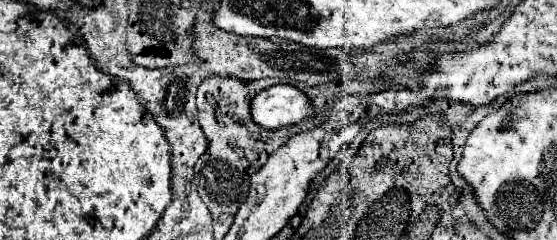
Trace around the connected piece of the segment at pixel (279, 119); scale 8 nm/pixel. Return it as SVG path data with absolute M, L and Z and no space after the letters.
M272 85L256 93L250 101L252 121L264 129L278 129L300 123L314 115L308 97L292 85Z

